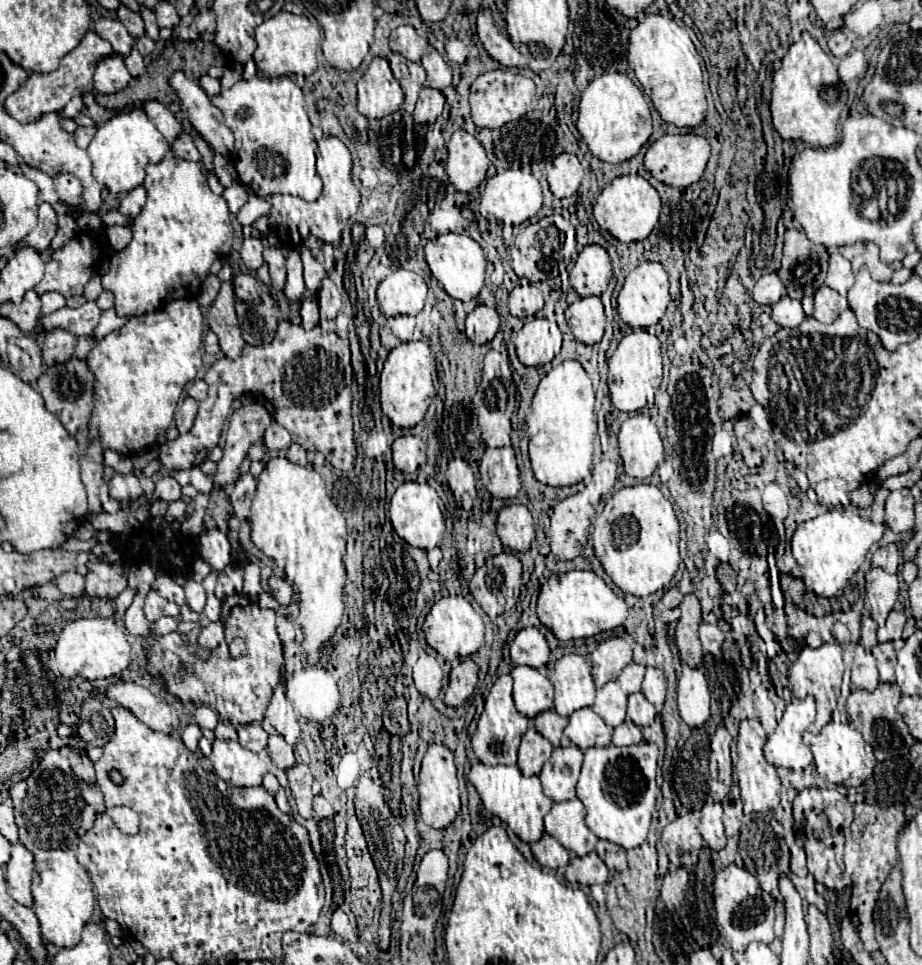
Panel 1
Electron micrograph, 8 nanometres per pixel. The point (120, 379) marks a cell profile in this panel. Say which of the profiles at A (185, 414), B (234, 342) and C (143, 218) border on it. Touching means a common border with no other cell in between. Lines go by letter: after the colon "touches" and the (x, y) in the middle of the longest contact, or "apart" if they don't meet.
A: touches (176, 409)
B: touches (205, 319)
C: touches (162, 305)

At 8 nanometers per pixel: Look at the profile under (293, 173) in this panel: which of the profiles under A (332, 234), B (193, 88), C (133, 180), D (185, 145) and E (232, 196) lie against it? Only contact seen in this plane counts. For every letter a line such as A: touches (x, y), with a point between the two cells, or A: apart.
A: touches (316, 166)
B: touches (225, 125)
C: apart
D: apart
E: touches (244, 186)

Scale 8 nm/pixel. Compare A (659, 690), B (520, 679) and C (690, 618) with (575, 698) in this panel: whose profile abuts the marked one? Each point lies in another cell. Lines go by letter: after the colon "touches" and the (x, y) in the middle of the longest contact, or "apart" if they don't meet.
A: apart
B: touches (553, 689)
C: apart

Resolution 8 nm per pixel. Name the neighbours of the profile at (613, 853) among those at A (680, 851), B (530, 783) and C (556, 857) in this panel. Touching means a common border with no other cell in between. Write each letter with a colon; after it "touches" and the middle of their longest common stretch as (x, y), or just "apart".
A: apart
B: apart
C: apart

